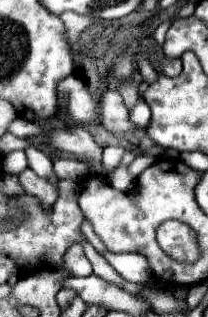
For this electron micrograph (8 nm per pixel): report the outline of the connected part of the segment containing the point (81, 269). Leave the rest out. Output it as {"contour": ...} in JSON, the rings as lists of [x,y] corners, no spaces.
{"contour":[[[73,246],[73,250],[67,252],[67,262],[63,262],[61,268],[71,270],[73,276],[89,276],[93,272],[91,262],[85,258],[81,246]]]}

